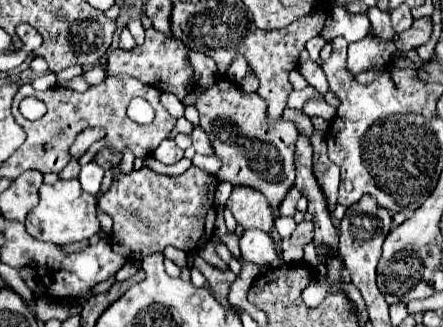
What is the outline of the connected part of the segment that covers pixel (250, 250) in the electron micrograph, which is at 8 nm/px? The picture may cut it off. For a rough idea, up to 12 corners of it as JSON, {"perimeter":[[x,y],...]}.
{"perimeter":[[244,230],[240,252],[246,262],[286,264],[270,234]]}

